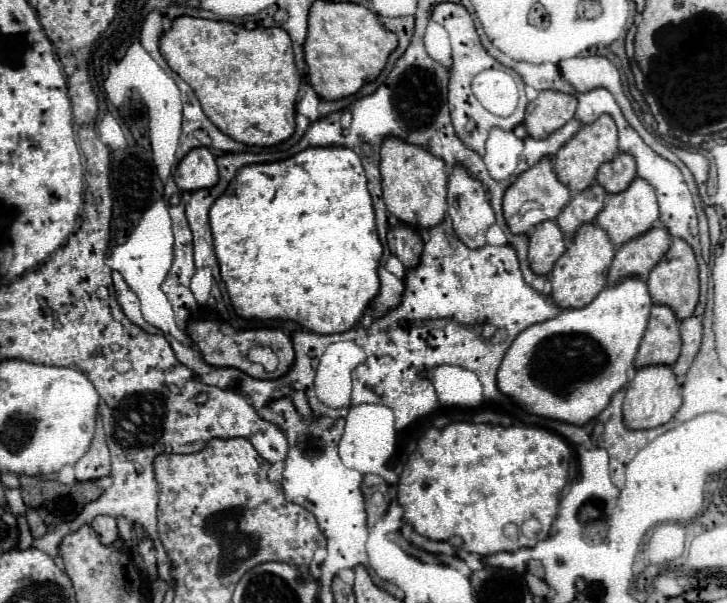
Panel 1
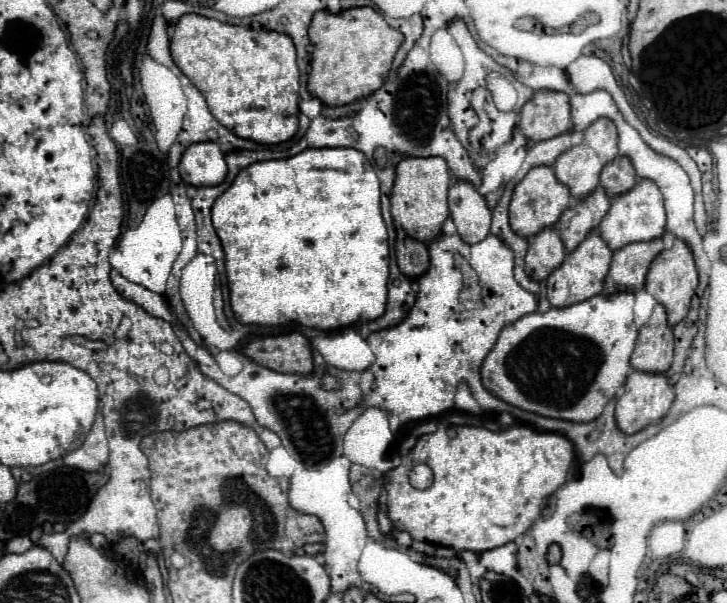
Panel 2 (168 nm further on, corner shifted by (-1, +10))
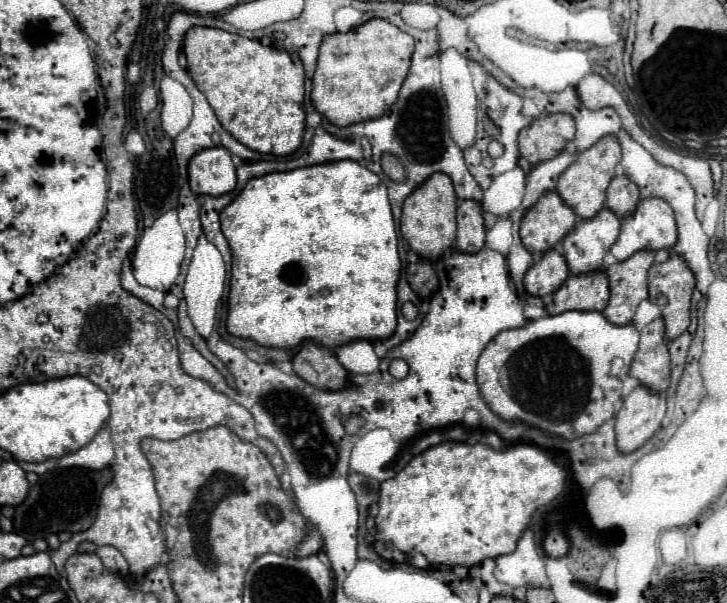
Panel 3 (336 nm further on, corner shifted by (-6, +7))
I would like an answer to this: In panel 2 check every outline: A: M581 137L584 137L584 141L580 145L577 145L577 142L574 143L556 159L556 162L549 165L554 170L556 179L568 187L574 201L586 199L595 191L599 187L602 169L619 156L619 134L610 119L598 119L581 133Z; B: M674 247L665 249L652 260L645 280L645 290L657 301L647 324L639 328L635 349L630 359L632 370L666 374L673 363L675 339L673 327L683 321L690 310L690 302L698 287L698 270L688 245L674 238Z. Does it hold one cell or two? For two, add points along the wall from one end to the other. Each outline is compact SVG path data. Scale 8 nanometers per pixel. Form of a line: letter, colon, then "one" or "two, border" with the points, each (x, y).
A: one
B: two, border (657, 304), (659, 303), (663, 307), (666, 313), (666, 322), (672, 328)

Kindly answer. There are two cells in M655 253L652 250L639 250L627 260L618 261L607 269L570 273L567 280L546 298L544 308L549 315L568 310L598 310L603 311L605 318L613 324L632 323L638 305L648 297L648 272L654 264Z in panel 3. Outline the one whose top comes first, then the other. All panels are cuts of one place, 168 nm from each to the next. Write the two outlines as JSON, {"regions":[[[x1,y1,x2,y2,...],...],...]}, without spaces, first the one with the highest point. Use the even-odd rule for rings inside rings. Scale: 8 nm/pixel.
{"regions":[[[639,250,606,269,610,297,603,314,613,324,632,323,638,305,648,297,648,272,656,251]],[[606,269,581,274,570,273,567,280,545,300,549,315,568,310,598,310,607,307,610,297,609,277]]]}

